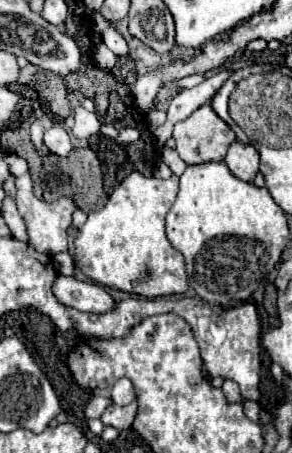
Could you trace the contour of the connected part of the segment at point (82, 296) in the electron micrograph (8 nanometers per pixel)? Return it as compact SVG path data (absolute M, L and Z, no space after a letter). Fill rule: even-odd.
M57 276L53 284L53 294L63 306L71 306L79 312L103 314L113 308L113 298L105 292L103 286L79 282L71 276Z

